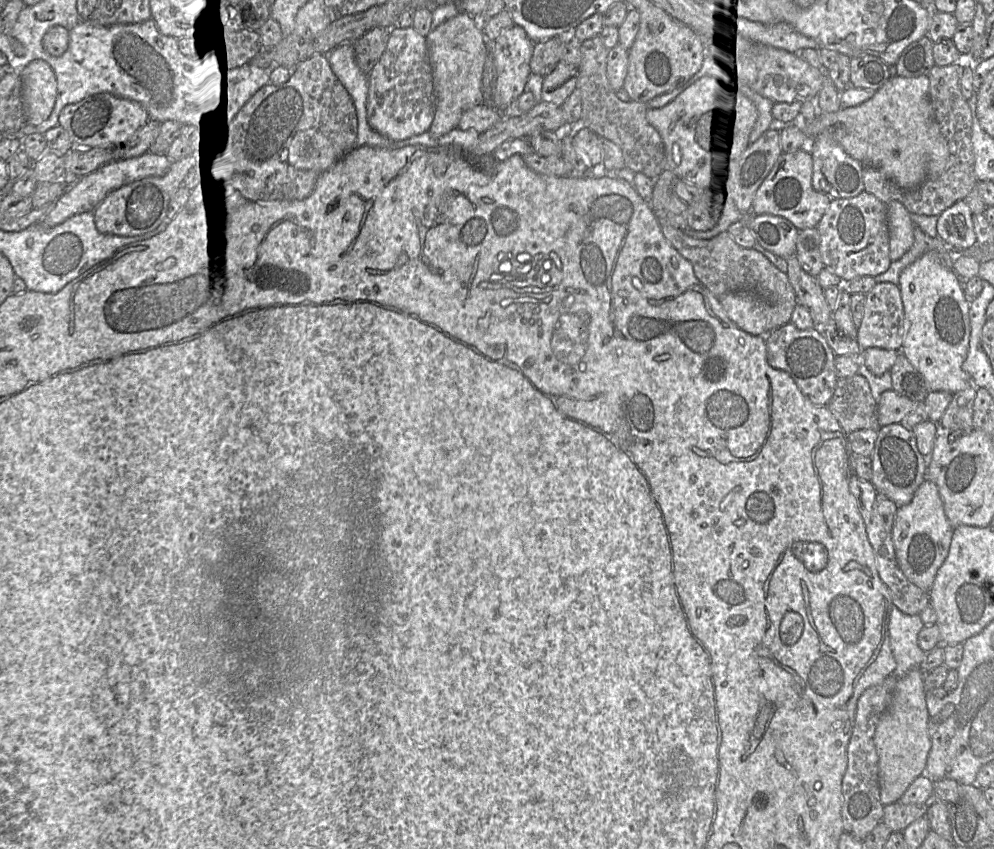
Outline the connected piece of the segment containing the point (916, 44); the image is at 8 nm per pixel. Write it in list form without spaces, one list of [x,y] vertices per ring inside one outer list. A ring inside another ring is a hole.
[[[927,35],[910,43],[897,60],[897,75],[903,77],[928,75],[935,65],[932,46],[933,42]]]

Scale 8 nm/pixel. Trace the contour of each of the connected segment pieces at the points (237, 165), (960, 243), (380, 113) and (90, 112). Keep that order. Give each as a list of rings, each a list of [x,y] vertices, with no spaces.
[[[316,55],[297,65],[288,82],[262,87],[241,109],[218,149],[212,179],[256,203],[299,201],[314,190],[319,176],[357,148],[358,118],[354,102],[337,78],[327,56]]]
[[[964,200],[957,201],[938,216],[937,233],[956,250],[965,250],[976,244],[972,212]]]
[[[398,25],[393,26],[390,29],[389,39],[385,48],[384,53],[382,54],[379,62],[373,68],[369,75],[368,81],[368,101],[367,101],[367,118],[368,123],[372,129],[378,133],[386,136],[392,140],[407,140],[411,137],[423,134],[427,132],[432,124],[434,115],[436,112],[436,94],[435,94],[435,85],[434,85],[434,76],[433,76],[433,67],[430,59],[429,47],[427,42],[427,36],[420,34],[414,26],[407,28],[401,28]]]
[[[98,93],[67,104],[59,114],[59,125],[69,134],[75,148],[112,149],[127,141],[149,120],[146,110],[137,102],[109,93]]]

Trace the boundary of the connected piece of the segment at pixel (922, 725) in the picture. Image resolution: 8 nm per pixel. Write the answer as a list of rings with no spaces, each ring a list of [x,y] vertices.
[[[914,668],[897,679],[889,705],[876,727],[874,743],[879,757],[880,800],[885,806],[899,801],[910,784],[925,774],[931,749],[928,734],[929,717],[926,705],[923,670]]]

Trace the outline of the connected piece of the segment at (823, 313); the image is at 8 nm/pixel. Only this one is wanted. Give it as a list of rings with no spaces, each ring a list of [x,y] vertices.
[[[796,254],[787,258],[787,276],[794,289],[797,304],[806,307],[814,321],[814,327],[821,329],[832,318],[824,297],[824,289],[820,286],[817,277],[803,270]]]

